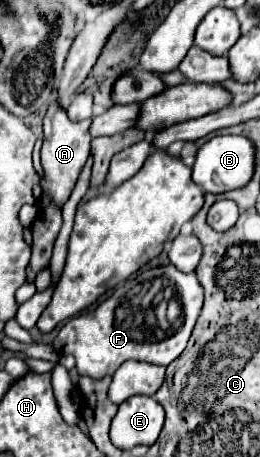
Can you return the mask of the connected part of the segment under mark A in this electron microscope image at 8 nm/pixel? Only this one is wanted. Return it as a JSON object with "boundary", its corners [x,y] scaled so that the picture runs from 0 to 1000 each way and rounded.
{"boundary":[[[204,223],[173,249],[173,263],[165,263],[173,306],[165,306],[165,324],[158,324],[158,359],[165,359],[158,411],[219,455],[242,455],[242,446],[265,438],[265,429],[288,411],[288,398],[304,389],[304,376],[335,354],[342,319],[358,306],[358,298],[342,293],[342,276],[350,276],[350,263],[273,267],[258,258],[258,249],[235,236],[219,236],[219,223]]]}

